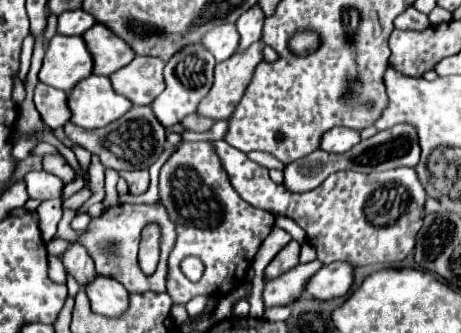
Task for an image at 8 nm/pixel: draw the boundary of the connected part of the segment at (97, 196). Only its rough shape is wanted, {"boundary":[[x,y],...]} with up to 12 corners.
{"boundary":[[93,155],[89,163],[89,185],[93,197],[76,213],[87,212],[89,207],[105,197],[105,167]]}

